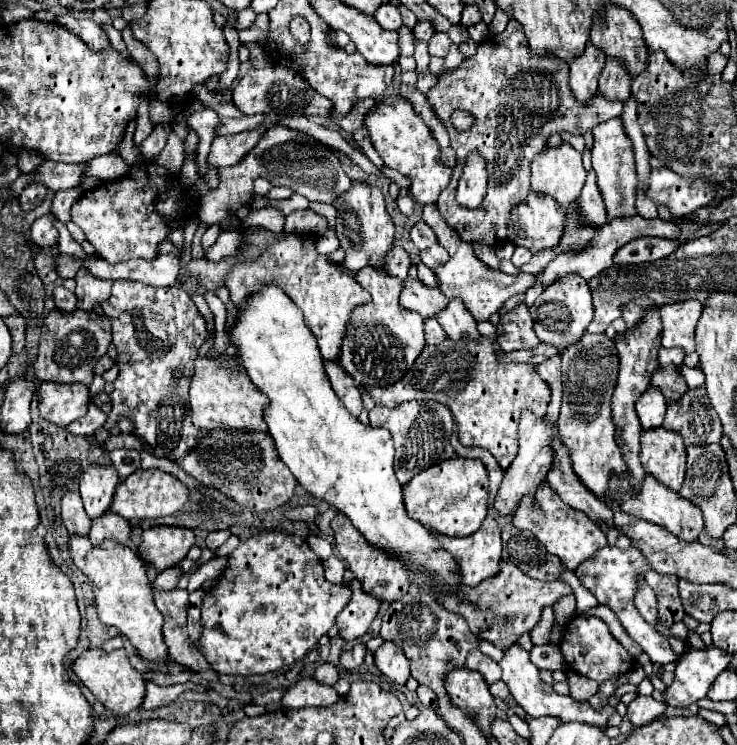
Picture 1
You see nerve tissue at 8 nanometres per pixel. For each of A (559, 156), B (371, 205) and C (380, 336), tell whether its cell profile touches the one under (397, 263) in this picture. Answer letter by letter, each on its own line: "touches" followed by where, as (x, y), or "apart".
A: apart
B: touches (386, 256)
C: touches (394, 276)

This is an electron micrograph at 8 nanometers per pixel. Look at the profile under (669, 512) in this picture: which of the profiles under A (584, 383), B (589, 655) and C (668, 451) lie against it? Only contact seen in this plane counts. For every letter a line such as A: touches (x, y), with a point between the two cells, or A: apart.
A: touches (608, 485)
B: apart
C: touches (662, 484)

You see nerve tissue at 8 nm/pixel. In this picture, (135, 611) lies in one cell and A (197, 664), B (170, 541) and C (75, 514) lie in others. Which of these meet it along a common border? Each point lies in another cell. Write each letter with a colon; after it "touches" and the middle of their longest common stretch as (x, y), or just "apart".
A: touches (163, 620)
B: touches (140, 557)
C: touches (79, 535)

